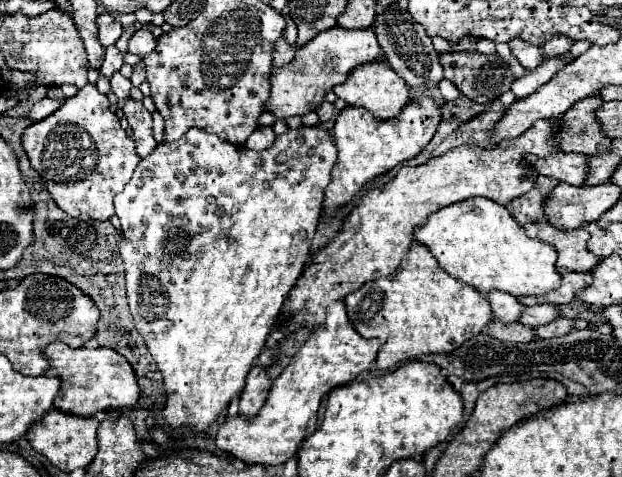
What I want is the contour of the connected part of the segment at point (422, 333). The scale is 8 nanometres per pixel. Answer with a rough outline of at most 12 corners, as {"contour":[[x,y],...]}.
{"contour":[[423,244],[345,298],[377,368],[453,352],[493,320],[489,300]]}

